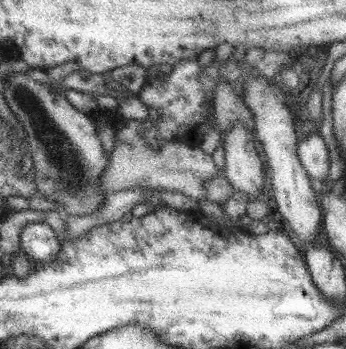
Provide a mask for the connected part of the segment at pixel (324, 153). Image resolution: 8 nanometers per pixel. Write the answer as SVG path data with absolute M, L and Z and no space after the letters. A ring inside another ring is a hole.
M311 133L298 142L298 157L309 179L323 181L329 175L329 150L320 133Z

